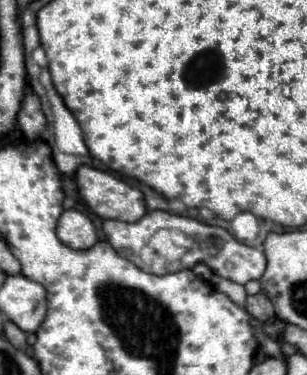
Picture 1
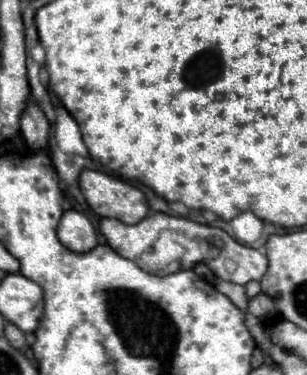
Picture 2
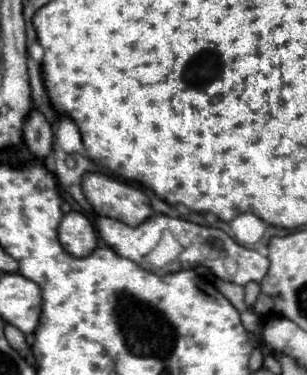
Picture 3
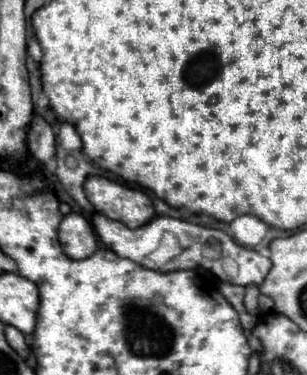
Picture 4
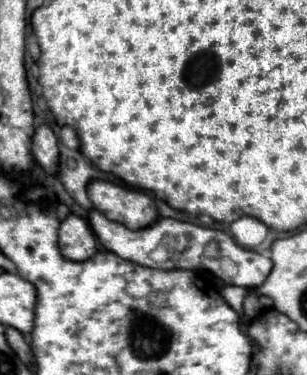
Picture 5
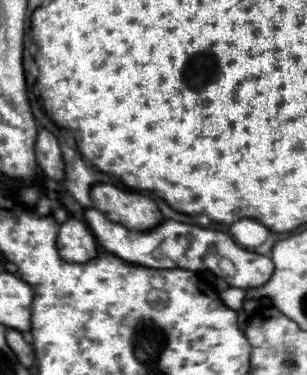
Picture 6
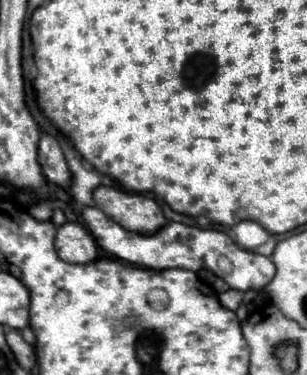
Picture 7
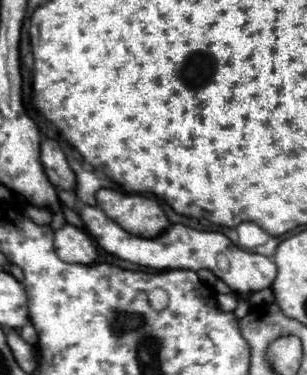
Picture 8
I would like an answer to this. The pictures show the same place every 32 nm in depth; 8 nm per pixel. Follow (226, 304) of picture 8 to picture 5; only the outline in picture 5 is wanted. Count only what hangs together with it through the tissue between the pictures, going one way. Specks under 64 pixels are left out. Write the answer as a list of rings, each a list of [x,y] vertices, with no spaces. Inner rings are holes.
[[[226,286],[220,294],[222,294],[222,298],[238,312],[238,314],[242,314],[242,300],[244,300],[244,296],[246,296],[246,288],[238,288],[238,286]]]

